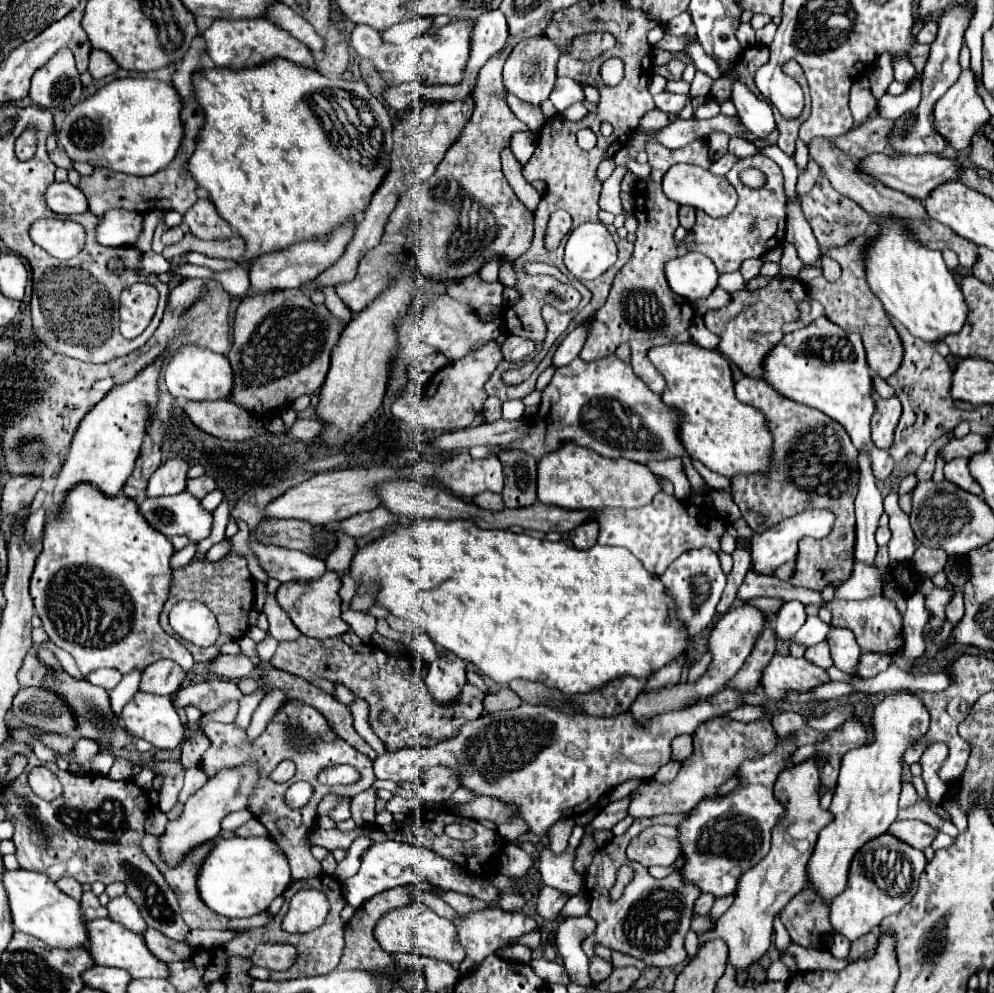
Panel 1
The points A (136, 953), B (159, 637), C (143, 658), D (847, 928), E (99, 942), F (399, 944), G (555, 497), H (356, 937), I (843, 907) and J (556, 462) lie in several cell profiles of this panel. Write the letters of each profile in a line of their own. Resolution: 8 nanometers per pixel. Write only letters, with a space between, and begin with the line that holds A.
A E
B C
D I
F
G J
H

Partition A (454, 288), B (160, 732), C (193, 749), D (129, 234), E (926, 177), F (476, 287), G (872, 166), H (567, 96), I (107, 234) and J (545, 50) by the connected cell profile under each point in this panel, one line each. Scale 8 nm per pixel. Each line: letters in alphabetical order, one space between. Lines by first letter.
A F
B
C
D I
E G
H
J

